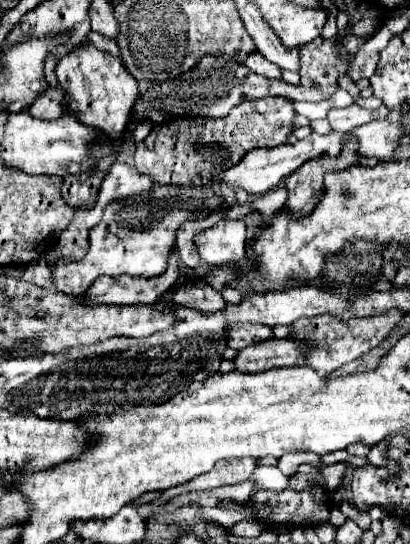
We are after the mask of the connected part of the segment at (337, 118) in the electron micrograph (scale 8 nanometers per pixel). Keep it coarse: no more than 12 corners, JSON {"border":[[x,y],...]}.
{"border":[[358,105],[332,109],[328,123],[334,131],[346,133],[374,119],[384,119],[382,105],[370,113]]}

